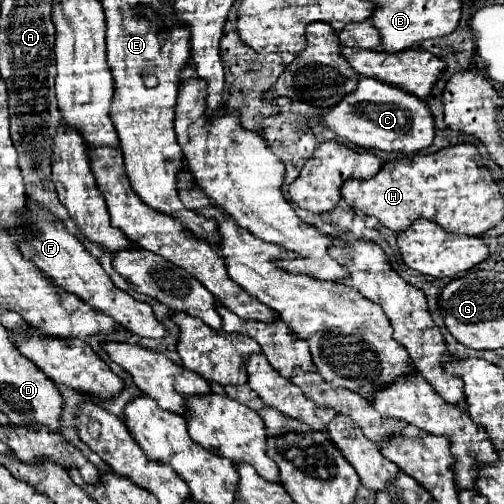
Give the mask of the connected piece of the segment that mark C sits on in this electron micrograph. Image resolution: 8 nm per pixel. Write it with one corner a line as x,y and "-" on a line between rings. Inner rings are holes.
361,78
357,90
347,94
337,106
329,108
321,120
337,134
339,140
359,148
377,148
385,152
419,152
429,148
435,138
435,120
429,106
421,98
397,86
387,86
375,78

